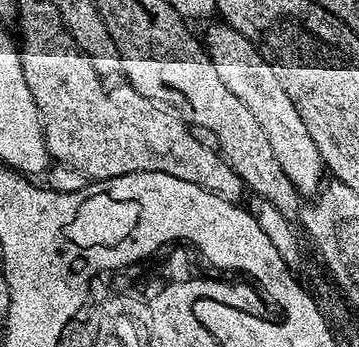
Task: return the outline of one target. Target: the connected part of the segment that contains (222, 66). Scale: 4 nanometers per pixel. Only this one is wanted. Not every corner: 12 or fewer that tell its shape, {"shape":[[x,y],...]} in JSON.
{"shape":[[231,24],[204,47],[248,106],[294,189],[313,197],[324,165],[276,70]]}

